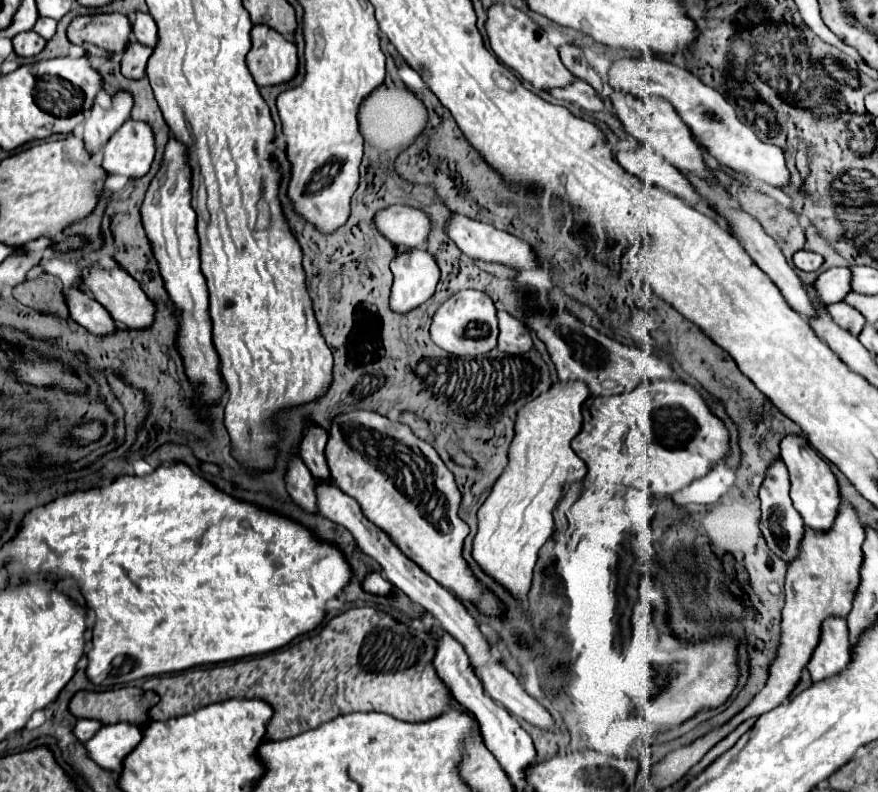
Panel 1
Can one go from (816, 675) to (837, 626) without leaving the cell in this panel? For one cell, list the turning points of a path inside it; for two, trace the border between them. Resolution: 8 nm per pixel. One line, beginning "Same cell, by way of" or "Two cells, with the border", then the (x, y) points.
Same cell, by way of (815, 667), (821, 653), (835, 643)

